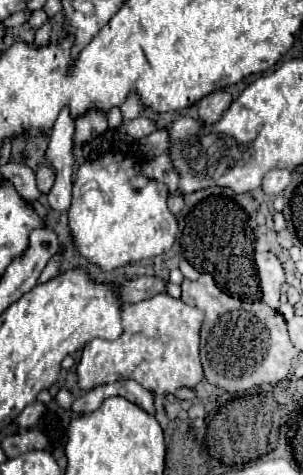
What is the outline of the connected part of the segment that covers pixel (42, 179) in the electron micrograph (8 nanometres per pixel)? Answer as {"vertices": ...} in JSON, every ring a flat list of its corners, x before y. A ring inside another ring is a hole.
{"vertices":[[39,166,39,170,37,170,37,188,43,192,43,194,47,194,49,190,51,190,51,186,53,186,53,182,55,182,55,172,53,172,53,168,51,166]]}

